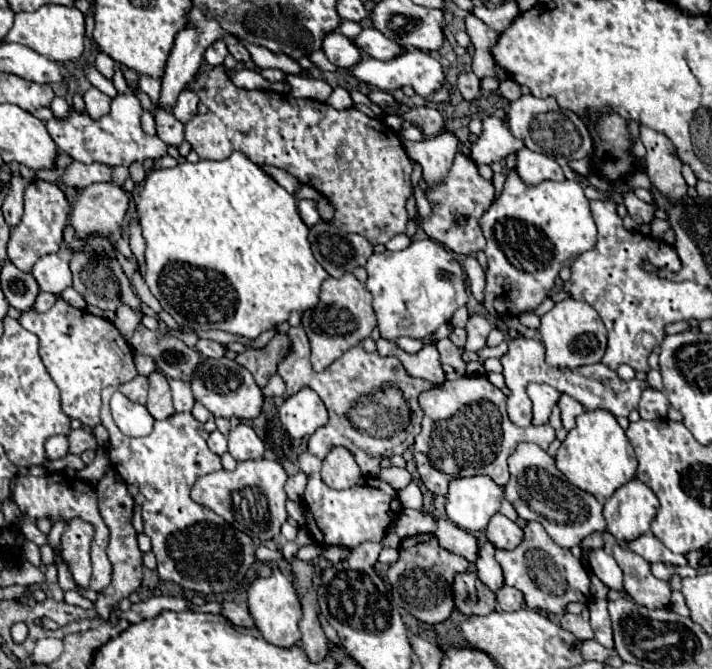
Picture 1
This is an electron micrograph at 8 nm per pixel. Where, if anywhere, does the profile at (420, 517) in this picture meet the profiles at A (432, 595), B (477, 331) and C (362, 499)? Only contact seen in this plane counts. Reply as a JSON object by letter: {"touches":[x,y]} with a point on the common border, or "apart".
{"A":{"touches":[418,534]},"B":"apart","C":{"touches":[394,520]}}

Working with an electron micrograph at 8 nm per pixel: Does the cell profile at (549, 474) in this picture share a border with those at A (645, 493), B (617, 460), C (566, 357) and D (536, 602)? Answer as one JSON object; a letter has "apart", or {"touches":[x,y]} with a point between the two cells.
{"A":{"touches":[605,519]},"B":{"touches":[574,484]},"C":"apart","D":{"touches":[549,534]}}

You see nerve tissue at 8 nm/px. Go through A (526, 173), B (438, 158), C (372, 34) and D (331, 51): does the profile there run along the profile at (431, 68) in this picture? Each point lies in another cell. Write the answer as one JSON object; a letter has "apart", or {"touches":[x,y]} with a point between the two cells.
{"A":"apart","B":"apart","C":{"touches":[385,60]},"D":{"touches":[357,63]}}

